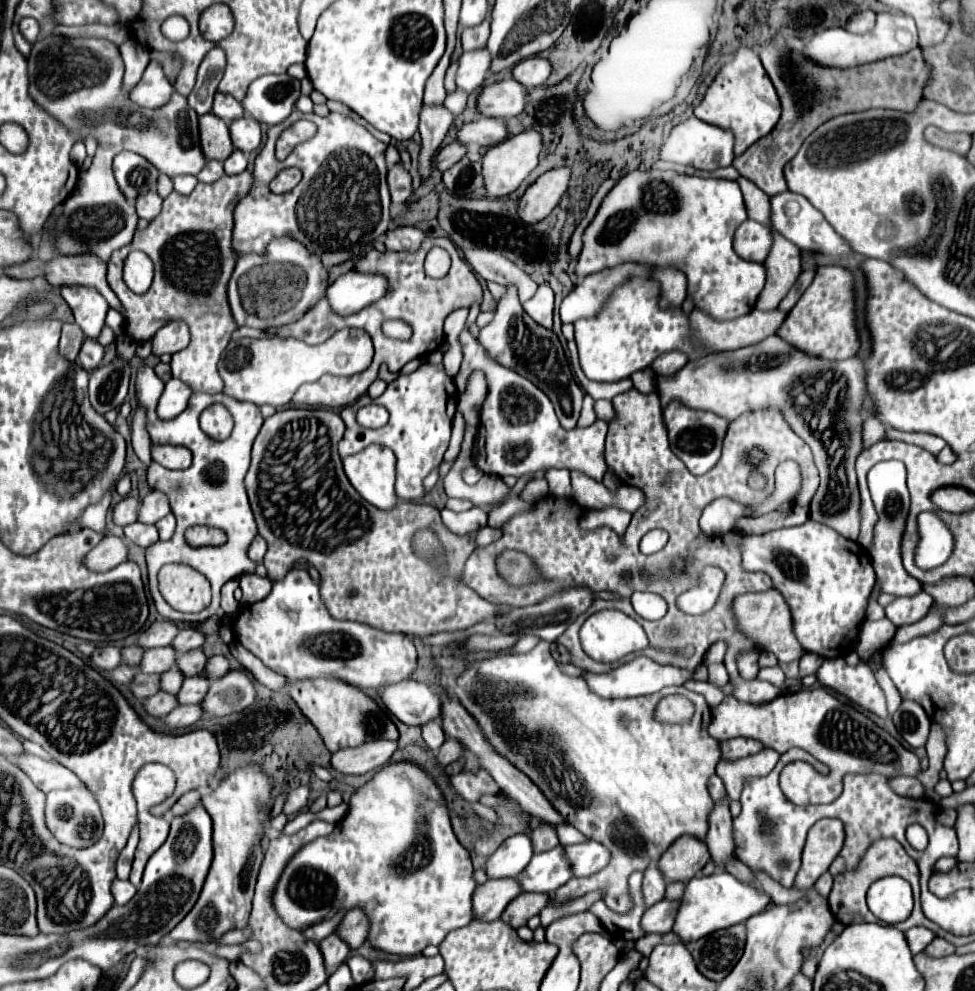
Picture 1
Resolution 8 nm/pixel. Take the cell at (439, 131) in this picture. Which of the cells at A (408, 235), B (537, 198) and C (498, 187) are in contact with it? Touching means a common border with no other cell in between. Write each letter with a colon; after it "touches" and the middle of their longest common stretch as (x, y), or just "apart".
A: apart
B: apart
C: apart

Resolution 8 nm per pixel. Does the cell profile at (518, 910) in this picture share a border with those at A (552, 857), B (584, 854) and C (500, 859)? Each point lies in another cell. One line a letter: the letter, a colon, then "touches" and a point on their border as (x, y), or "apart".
A: touches (535, 892)
B: apart
C: apart

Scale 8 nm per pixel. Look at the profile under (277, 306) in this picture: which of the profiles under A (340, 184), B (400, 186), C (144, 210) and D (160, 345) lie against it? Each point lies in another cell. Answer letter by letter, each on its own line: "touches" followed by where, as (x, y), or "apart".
A: touches (296, 240)
B: apart
C: apart
D: apart

